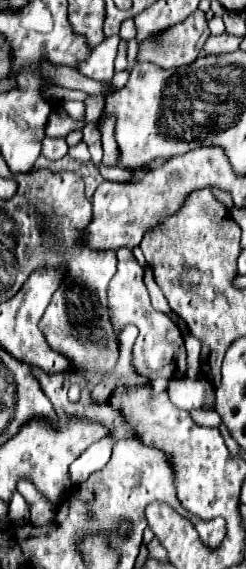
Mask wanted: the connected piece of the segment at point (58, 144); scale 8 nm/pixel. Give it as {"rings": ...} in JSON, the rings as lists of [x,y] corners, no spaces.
{"rings":[[[46,137],[42,141],[42,155],[46,159],[52,159],[52,161],[60,159],[60,157],[66,155],[66,151],[68,151],[68,145],[66,145],[64,139],[50,139],[50,137]]]}

